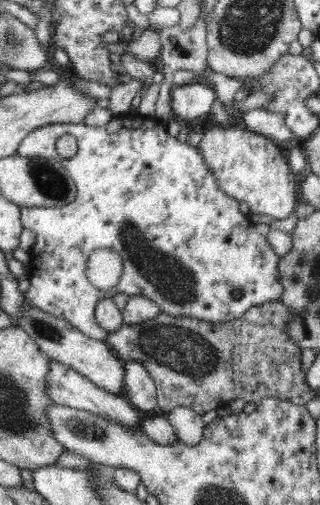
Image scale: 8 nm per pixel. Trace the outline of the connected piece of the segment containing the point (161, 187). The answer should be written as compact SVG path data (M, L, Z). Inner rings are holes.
M140 114L140 147L126 147L126 145L120 143L120 141L128 141L128 139L126 139L126 131L122 131L122 129L108 129L108 127L104 126L88 126L85 123L55 123L37 127L20 143L17 153L21 156L55 158L59 160L68 171L68 174L71 175L77 187L76 199L72 203L45 207L43 211L39 209L29 209L23 211L21 214L22 227L30 229L32 233L36 234L36 242L30 253L30 287L28 287L28 291L24 292L24 306L34 306L46 312L46 314L65 319L88 337L106 342L107 334L102 332L101 327L95 319L96 304L101 299L112 298L116 293L124 293L124 295L128 295L129 297L133 295L144 295L148 297L148 299L154 300L154 302L160 306L160 312L174 317L177 317L177 315L187 315L190 316L190 318L196 318L197 320L213 324L223 324L236 319L238 316L244 315L251 307L279 301L283 290L282 284L277 278L279 255L272 249L272 246L266 241L266 238L256 232L254 223L242 213L238 202L226 194L226 192L222 191L222 188L218 186L218 182L216 182L217 177L215 177L213 171L211 171L211 169L207 167L206 162L204 162L200 148L198 148L198 146L193 147L188 143L181 143L176 136L173 137L168 134L167 123L162 122L162 120L157 120L156 117L144 116L142 114ZM66 134L74 135L78 145L77 153L71 158L62 158L56 152L56 141L58 141L62 135ZM98 247L109 248L116 252L123 261L123 272L118 283L107 290L100 290L94 287L92 283L88 282L88 276L86 276L86 261L94 249L98 249ZM234 291L240 291L240 298L236 299L232 296Z

